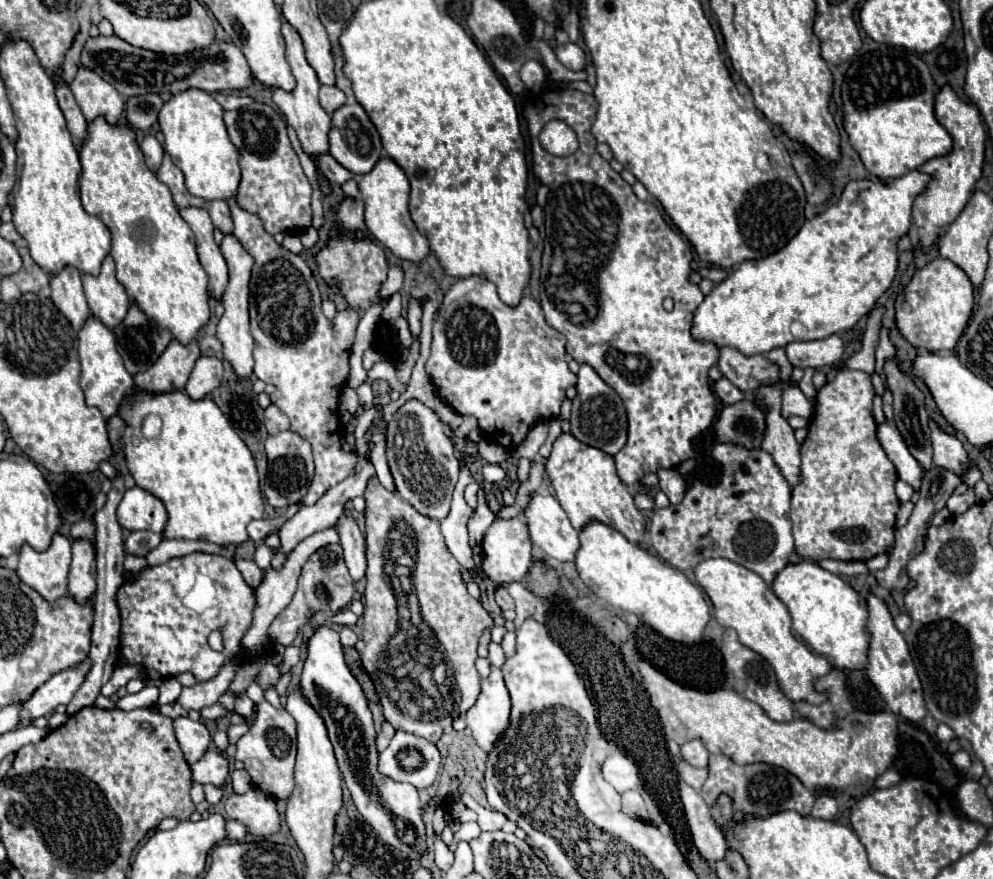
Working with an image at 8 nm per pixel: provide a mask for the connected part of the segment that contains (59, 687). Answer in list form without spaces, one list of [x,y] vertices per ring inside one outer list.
[[[84,659],[80,665],[74,665],[72,669],[64,669],[52,675],[24,703],[24,709],[20,713],[20,727],[26,727],[36,717],[50,715],[56,709],[56,705],[67,705],[68,701],[74,697],[76,689],[84,683],[88,669],[92,669],[92,661]]]

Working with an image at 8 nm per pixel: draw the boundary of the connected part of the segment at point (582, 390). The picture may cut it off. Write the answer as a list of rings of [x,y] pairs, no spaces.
[[[580,365],[576,391],[578,393],[572,401],[570,433],[584,445],[596,447],[608,455],[616,455],[626,445],[626,435],[628,435],[628,421],[622,399],[610,385],[606,385],[600,379],[600,375],[590,365]]]

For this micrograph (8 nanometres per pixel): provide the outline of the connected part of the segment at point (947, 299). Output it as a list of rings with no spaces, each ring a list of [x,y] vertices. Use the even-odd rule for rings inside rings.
[[[934,259],[918,269],[904,289],[904,301],[896,305],[896,325],[902,337],[926,351],[954,349],[974,309],[974,285],[970,277],[950,259]]]

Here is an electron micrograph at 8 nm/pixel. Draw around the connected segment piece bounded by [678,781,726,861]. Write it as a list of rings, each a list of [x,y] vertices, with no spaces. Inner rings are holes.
[[[684,781],[678,783],[680,799],[684,805],[684,813],[692,831],[694,845],[702,853],[706,861],[718,861],[726,855],[726,839],[722,829],[716,825],[710,807],[704,803],[700,793],[686,785]]]

